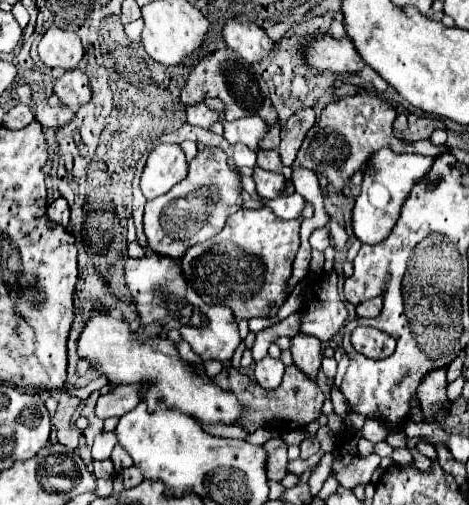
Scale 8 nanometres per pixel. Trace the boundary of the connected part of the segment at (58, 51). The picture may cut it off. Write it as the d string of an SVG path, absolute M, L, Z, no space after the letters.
M52 26L38 42L38 54L40 60L50 68L60 66L64 70L74 70L84 56L84 48L76 32Z

